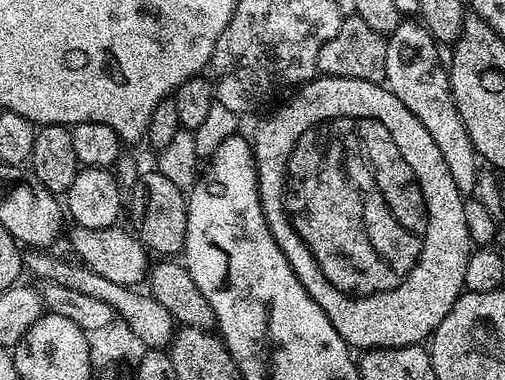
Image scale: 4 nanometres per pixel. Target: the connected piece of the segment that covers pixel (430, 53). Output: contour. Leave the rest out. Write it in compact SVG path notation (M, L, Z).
M403 20L387 38L386 87L411 112L438 145L447 170L463 196L472 195L481 164L471 138L463 127L450 92L448 69L439 58L439 46L426 27L415 20Z

